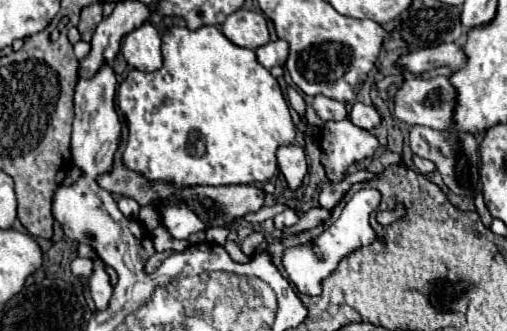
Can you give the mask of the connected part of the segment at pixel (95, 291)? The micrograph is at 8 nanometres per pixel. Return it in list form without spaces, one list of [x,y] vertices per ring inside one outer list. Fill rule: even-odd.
[[[94,259],[94,269],[88,279],[88,287],[90,287],[90,295],[94,299],[94,305],[98,309],[106,309],[106,305],[112,297],[112,283],[110,283],[110,275],[106,273],[106,265],[102,259]]]

